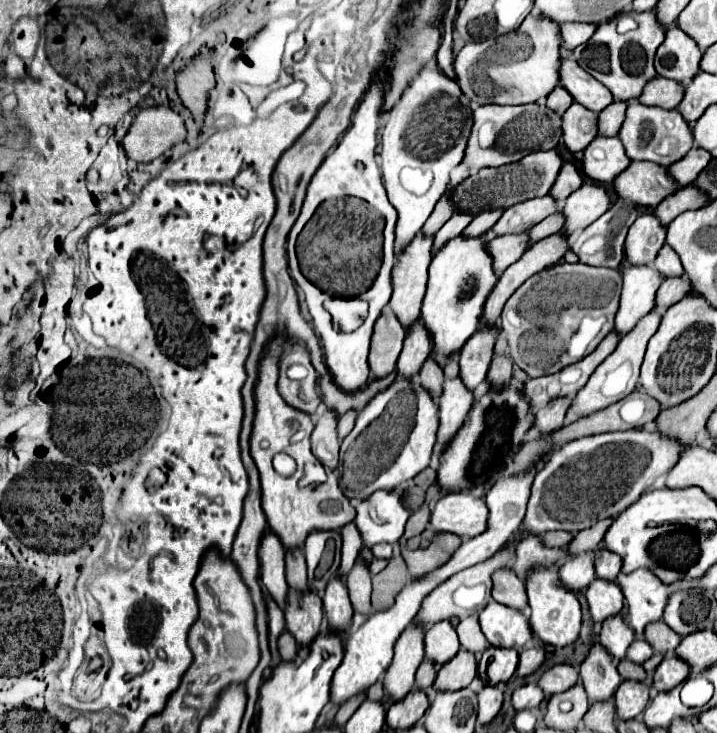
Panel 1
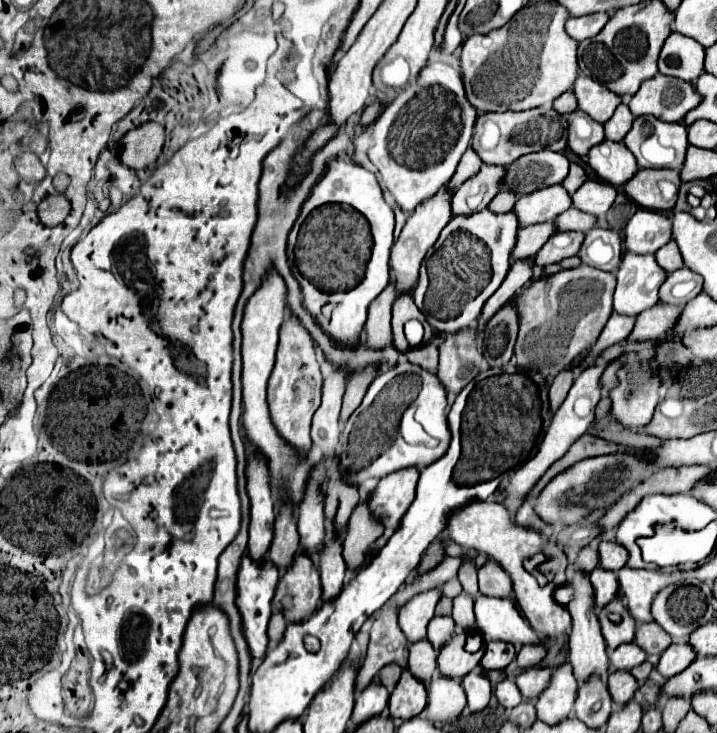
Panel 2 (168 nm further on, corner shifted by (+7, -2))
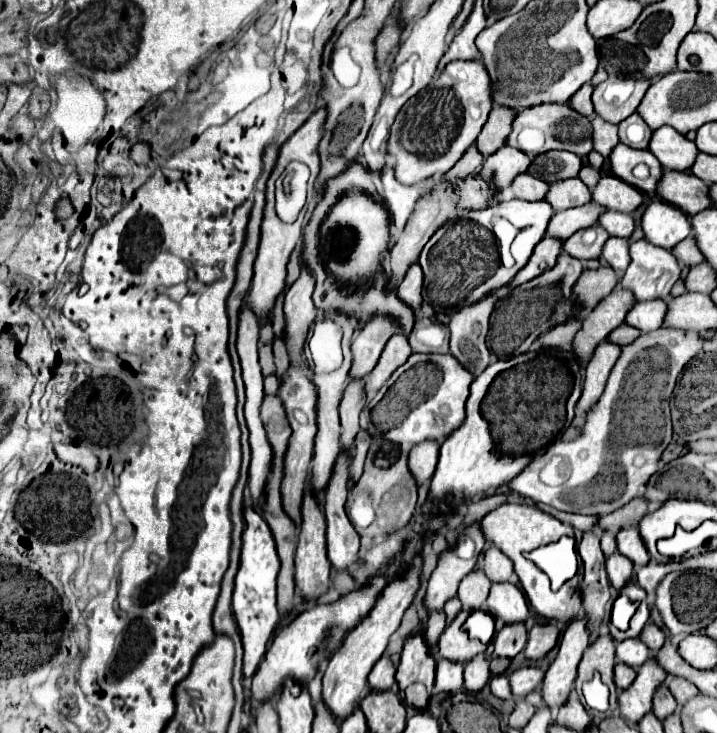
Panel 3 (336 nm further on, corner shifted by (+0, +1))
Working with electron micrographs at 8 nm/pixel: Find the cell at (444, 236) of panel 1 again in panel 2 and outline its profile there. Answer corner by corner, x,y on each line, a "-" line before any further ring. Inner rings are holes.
483,165
481,171
475,177
467,179
453,195
453,215
473,215
485,209
489,201
497,195
503,175
503,167

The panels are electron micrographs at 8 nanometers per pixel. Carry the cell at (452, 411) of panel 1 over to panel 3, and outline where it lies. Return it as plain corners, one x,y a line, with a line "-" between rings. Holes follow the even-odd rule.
508,286
498,288
478,300
468,308
460,308
460,312
450,314
450,352
466,366
474,376
480,376
484,368
490,364
490,352
486,348
488,320
494,310
494,304
504,296

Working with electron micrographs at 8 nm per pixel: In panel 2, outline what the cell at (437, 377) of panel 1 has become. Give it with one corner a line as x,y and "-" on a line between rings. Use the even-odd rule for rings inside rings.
429,343
429,345
423,345
423,347
415,347
415,349
409,349
407,353
407,359
419,367
425,367
427,371
433,371
437,373
439,351
438,348

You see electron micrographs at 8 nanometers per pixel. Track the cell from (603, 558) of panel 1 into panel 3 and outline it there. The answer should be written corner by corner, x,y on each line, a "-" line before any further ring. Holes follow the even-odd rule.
624,528
624,530
620,530
616,540
618,540
618,552
628,556
636,566
648,564
650,556
648,556
648,550
644,546
644,540
642,540
638,528

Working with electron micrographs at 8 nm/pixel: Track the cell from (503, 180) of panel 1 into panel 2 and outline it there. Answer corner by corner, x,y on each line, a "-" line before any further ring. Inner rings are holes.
537,151
515,159
501,181
503,189
513,191
515,195
529,195
533,191
561,183
569,173
569,161
561,153

